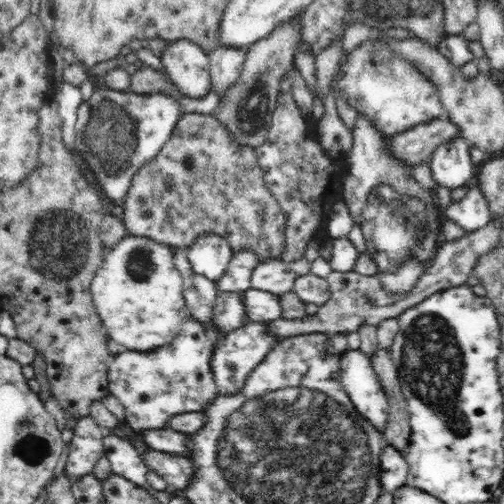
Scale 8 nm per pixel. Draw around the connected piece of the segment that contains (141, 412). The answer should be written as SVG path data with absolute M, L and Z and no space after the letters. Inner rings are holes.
M193 315L182 320L182 330L168 346L161 346L152 351L138 352L124 350L113 355L109 363L109 391L125 408L125 422L132 430L143 433L147 430L170 428L170 420L184 412L198 412L209 407L218 396L218 389L213 377L211 358L216 343L208 329Z

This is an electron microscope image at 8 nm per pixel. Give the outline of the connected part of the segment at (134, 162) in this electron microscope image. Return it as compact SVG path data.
M98 88L92 96L86 96L82 104L78 105L78 118L75 129L77 137L75 148L86 160L90 170L98 180L98 190L101 190L105 203L122 205L126 200L133 178L138 174L137 169L150 165L158 160L158 152L169 142L171 132L176 128L183 115L178 99L166 93L137 94Z

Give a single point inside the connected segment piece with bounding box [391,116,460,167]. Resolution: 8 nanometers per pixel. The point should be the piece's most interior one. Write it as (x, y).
(415, 146)

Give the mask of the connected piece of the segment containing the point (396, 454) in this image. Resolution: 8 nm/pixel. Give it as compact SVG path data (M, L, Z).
M386 445L382 448L382 454L380 456L380 468L378 472L378 480L382 481L382 488L384 491L394 492L401 486L406 485L407 474L409 471L409 464L404 456L398 449L392 447L392 445Z

